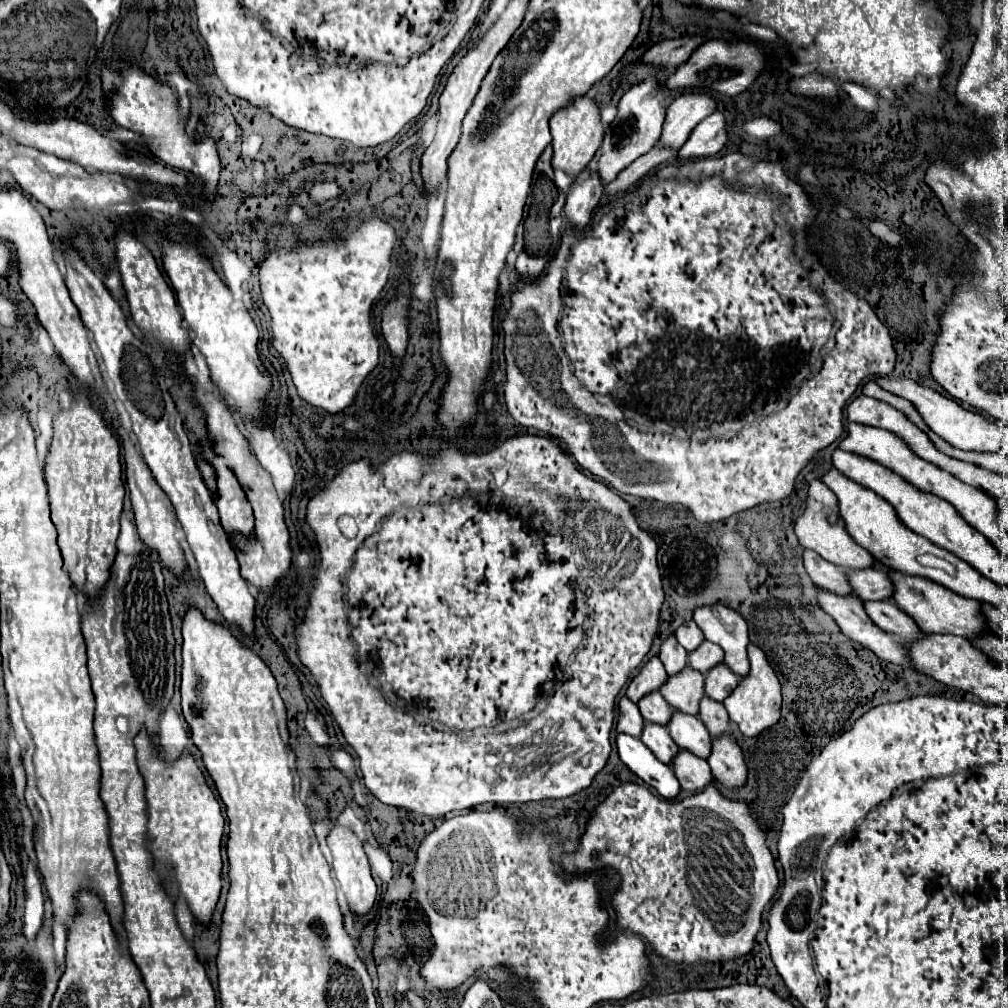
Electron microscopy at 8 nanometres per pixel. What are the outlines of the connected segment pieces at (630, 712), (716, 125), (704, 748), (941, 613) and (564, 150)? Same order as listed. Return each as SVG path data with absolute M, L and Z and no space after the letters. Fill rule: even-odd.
M621 697L617 705L619 717L617 717L617 731L619 733L629 733L633 737L639 737L643 731L643 717L639 713L637 703L629 701L629 697Z
M713 113L705 117L689 135L685 145L679 149L677 159L699 159L713 157L727 141L725 117L721 113Z
M675 709L669 723L667 723L667 731L671 733L673 741L681 749L693 751L697 757L707 759L711 735L699 717L687 715L687 713L681 713Z
M879 559L873 561L873 569L885 571L889 579L893 581L893 595L891 599L895 601L901 611L905 611L917 627L921 627L923 633L951 633L951 635L961 635L965 639L971 639L983 631L987 631L985 621L981 617L981 603L975 599L965 599L949 589L945 589L939 583L933 583L931 579L923 579L917 575L905 575L901 571L885 567L885 563L879 563Z
M581 97L577 101L573 101L569 107L557 111L551 117L551 137L553 137L553 159L551 165L557 171L563 171L567 175L579 175L587 163L595 157L597 149L601 147L601 139L603 139L603 127L599 121L599 107L595 105L595 101L589 101L587 97Z

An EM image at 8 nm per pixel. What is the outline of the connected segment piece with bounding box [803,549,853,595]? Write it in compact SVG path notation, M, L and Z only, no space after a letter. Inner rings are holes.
M805 549L803 551L803 563L805 569L809 573L809 577L813 579L813 583L821 589L829 589L835 593L853 593L853 589L849 587L847 579L845 579L845 571L825 559L821 559L815 551Z

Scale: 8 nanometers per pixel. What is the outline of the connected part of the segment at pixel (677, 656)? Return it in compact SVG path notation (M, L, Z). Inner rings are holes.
M669 635L667 639L663 639L659 657L665 665L667 675L675 675L677 671L681 671L687 665L687 651L685 651L685 647L681 647L681 643L677 641L675 635Z

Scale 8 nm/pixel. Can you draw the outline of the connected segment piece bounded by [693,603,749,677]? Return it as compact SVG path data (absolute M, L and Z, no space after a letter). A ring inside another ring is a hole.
M701 605L695 609L693 619L703 629L705 639L717 643L725 651L725 663L737 675L747 675L747 645L749 627L745 617L727 605Z

